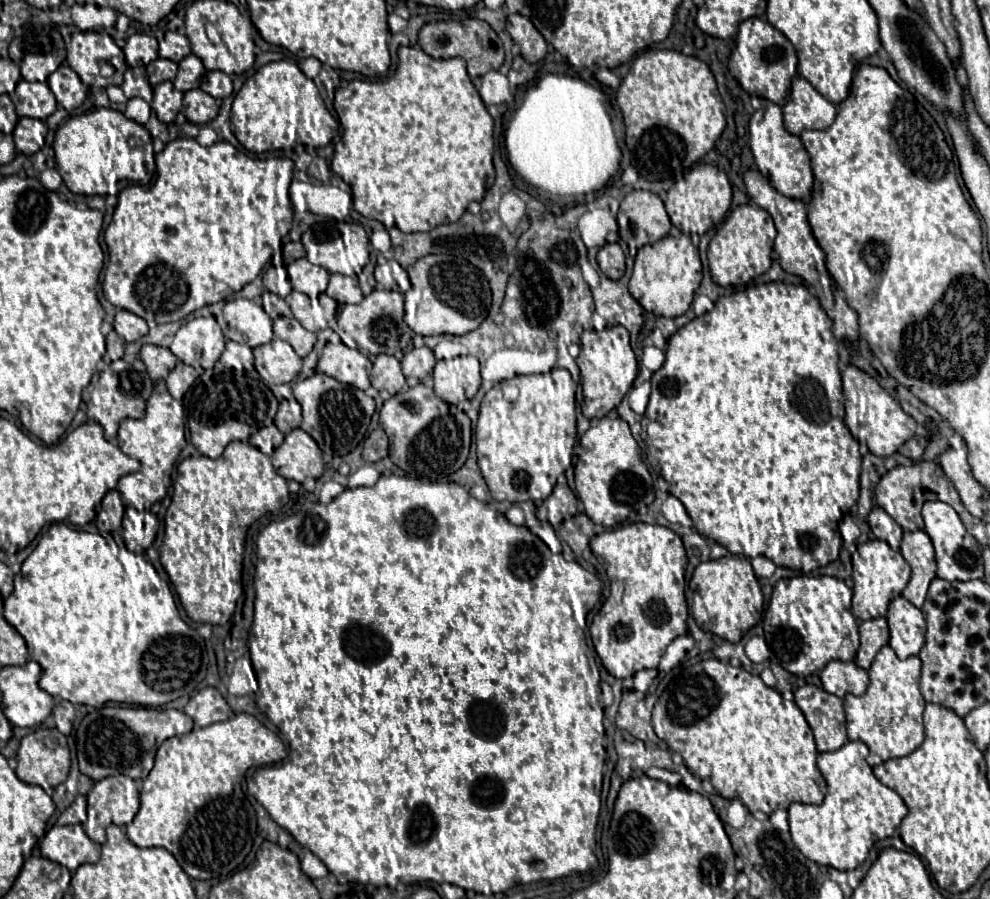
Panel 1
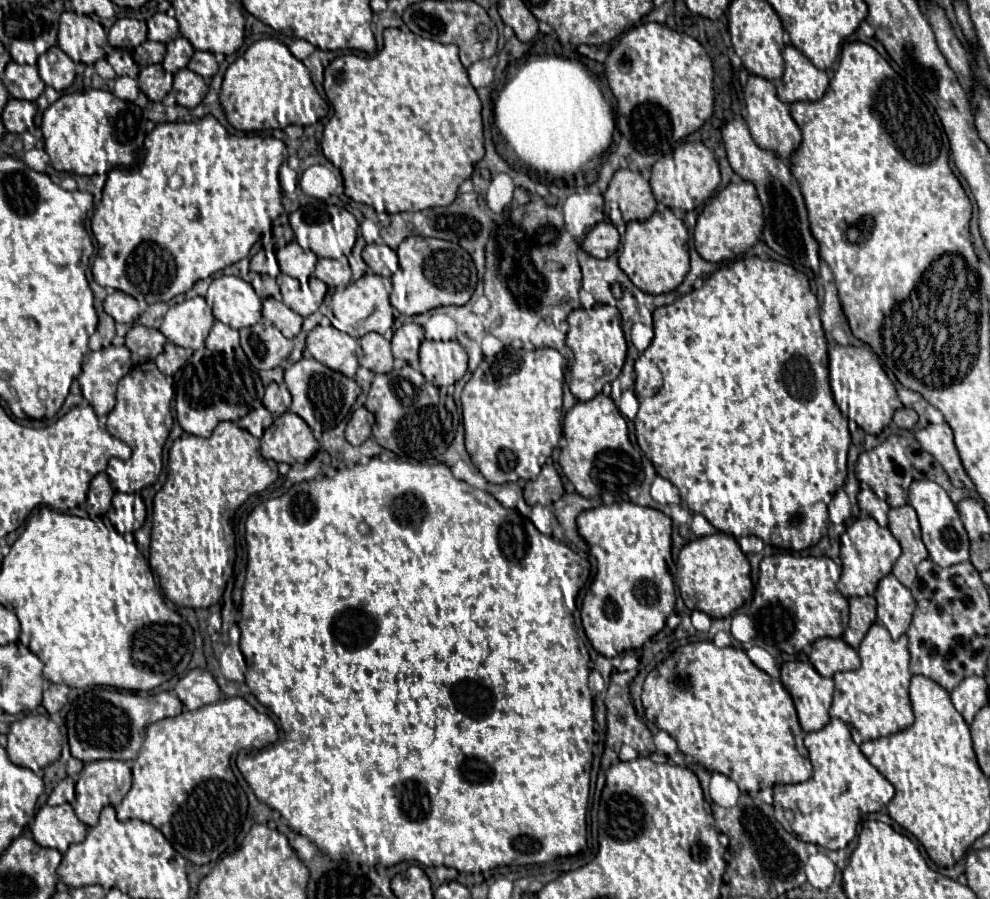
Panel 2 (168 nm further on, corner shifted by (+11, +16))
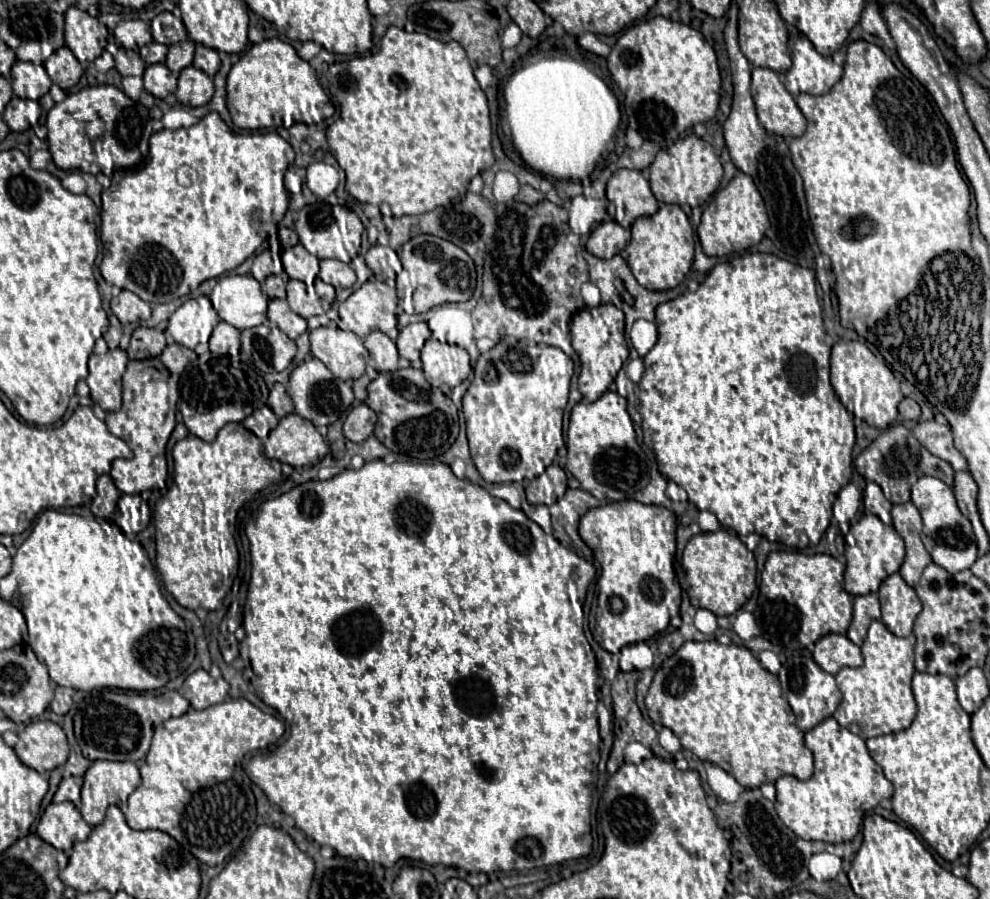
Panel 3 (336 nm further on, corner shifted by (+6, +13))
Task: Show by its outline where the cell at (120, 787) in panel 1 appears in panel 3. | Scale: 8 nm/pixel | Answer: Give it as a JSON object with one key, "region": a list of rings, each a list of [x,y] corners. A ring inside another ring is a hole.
{"region":[[[93,761],[85,773],[81,787],[81,815],[89,825],[99,825],[105,819],[109,805],[123,805],[127,797],[141,785],[141,775],[131,761]]]}

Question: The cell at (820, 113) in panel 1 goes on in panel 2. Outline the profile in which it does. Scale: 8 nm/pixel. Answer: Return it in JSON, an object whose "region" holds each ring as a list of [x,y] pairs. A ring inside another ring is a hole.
{"region":[[[792,44],[782,50],[782,58],[786,64],[784,76],[778,82],[774,82],[778,98],[784,104],[802,102],[802,100],[810,100],[810,102],[820,100],[830,82],[828,74],[818,70]]]}

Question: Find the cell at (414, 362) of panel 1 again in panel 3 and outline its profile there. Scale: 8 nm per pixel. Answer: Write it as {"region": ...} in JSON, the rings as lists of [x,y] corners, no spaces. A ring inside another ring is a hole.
{"region":[[[411,323],[407,325],[403,331],[399,331],[399,337],[397,337],[397,349],[399,349],[399,355],[409,359],[413,365],[419,363],[419,353],[421,353],[421,347],[423,343],[431,337],[431,331],[427,327],[427,323]]]}

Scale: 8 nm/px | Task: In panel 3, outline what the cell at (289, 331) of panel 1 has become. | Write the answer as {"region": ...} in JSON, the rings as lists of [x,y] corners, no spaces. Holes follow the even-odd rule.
{"region":[[[271,299],[267,308],[268,323],[262,325],[273,325],[281,329],[289,339],[297,339],[301,333],[307,331],[307,321],[293,313],[283,299]]]}

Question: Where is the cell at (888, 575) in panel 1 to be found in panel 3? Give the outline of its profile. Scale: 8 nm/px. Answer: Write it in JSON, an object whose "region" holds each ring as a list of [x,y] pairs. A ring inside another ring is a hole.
{"region":[[[871,513],[863,515],[853,527],[850,527],[848,534],[845,536],[845,544],[847,569],[844,573],[843,587],[851,595],[877,593],[881,581],[887,579],[891,573],[899,571],[899,567],[905,559],[905,547],[903,547],[903,541],[901,541],[901,547],[899,547],[897,531],[891,525],[881,523],[881,519],[877,515],[871,515]]]}

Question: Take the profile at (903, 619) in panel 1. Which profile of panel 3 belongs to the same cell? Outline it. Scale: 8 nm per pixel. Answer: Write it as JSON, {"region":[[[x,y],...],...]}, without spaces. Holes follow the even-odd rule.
{"region":[[[899,573],[889,575],[879,587],[881,621],[897,637],[905,637],[913,629],[915,617],[921,613],[921,601]]]}

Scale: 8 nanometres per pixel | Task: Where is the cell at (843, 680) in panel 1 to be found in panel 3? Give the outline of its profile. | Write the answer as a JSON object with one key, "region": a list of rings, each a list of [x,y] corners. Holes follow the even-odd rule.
{"region":[[[829,633],[817,641],[813,659],[831,675],[835,675],[841,667],[859,667],[863,663],[861,649],[847,635],[839,633]]]}

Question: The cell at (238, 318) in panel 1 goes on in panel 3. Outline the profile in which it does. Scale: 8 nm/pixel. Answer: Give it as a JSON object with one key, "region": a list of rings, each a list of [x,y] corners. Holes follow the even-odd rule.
{"region":[[[225,275],[209,295],[219,317],[239,331],[267,321],[267,301],[253,275]]]}

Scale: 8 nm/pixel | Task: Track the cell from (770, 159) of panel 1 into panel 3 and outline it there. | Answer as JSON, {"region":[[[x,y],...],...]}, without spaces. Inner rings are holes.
{"region":[[[765,67],[753,69],[751,95],[761,125],[783,137],[797,137],[805,131],[805,117],[793,95],[781,83],[781,77]]]}

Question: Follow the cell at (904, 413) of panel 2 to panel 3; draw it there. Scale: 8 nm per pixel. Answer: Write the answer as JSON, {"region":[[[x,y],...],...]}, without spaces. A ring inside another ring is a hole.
{"region":[[[905,397],[899,403],[899,417],[901,419],[919,419],[919,415],[921,415],[921,409],[919,409],[919,405],[917,405],[915,399]]]}

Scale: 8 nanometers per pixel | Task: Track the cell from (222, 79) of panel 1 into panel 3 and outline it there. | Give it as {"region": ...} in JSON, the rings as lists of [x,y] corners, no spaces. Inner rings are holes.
{"region":[[[195,45],[195,59],[193,59],[193,67],[205,71],[209,77],[213,77],[219,69],[221,61],[219,61],[219,53],[205,47],[205,45]]]}

